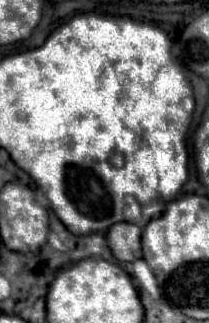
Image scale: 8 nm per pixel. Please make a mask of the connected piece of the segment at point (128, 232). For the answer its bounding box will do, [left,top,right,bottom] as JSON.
[107,223,141,261]

